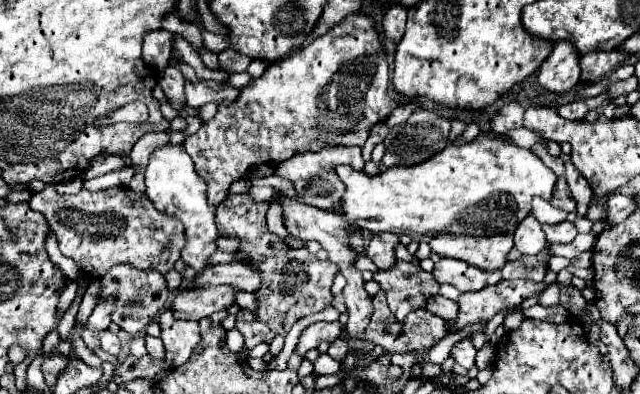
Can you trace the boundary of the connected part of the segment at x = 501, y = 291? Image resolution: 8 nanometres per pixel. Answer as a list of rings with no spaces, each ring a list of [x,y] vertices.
[[[500,281],[498,285],[484,287],[474,293],[462,293],[458,299],[458,317],[454,323],[450,323],[450,333],[458,333],[462,327],[474,325],[474,323],[486,323],[494,315],[518,307],[526,297],[534,295],[538,289],[542,289],[538,283],[532,281]]]

